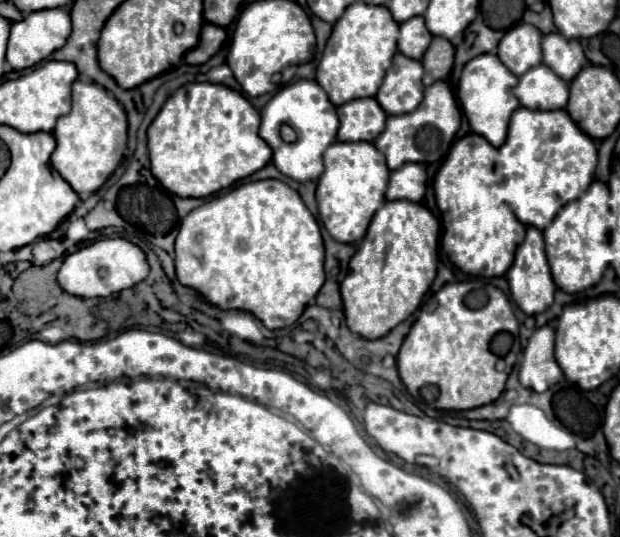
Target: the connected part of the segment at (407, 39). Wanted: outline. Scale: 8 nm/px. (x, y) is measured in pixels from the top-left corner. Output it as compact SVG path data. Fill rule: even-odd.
M415 16L415 18L401 24L401 34L399 34L397 46L403 56L411 56L413 60L421 60L431 38L433 36L425 26L423 16Z

